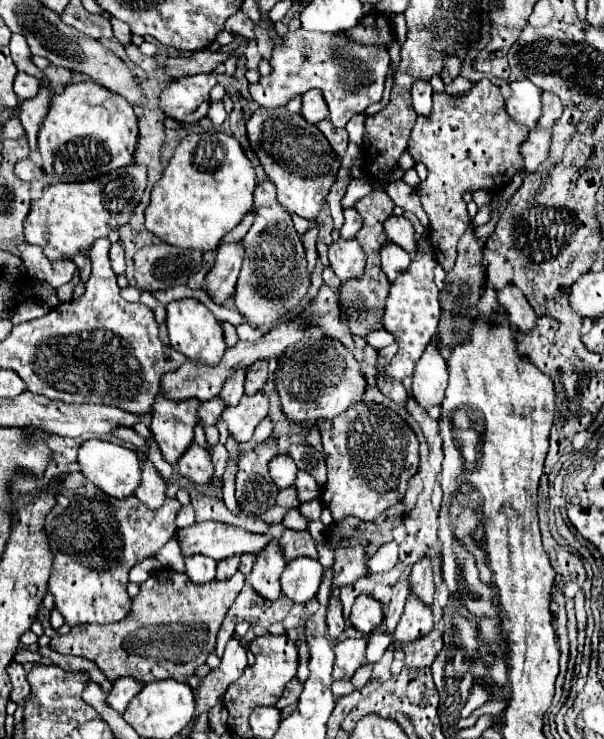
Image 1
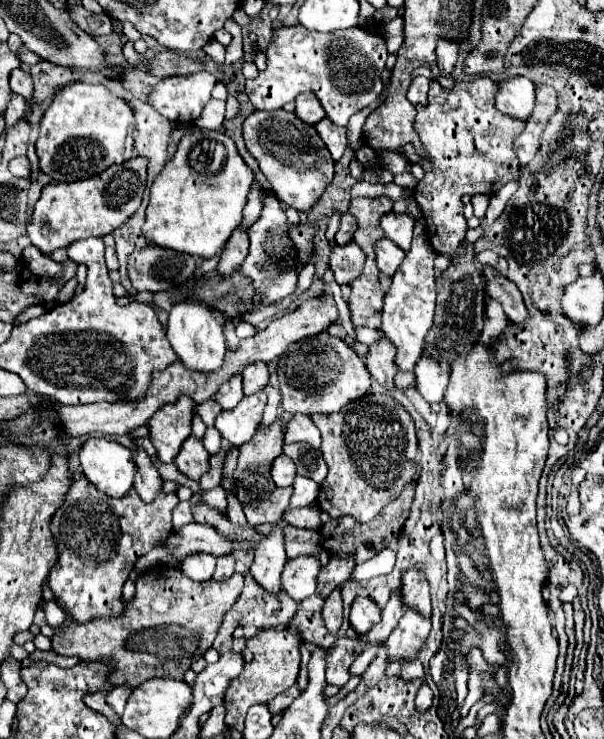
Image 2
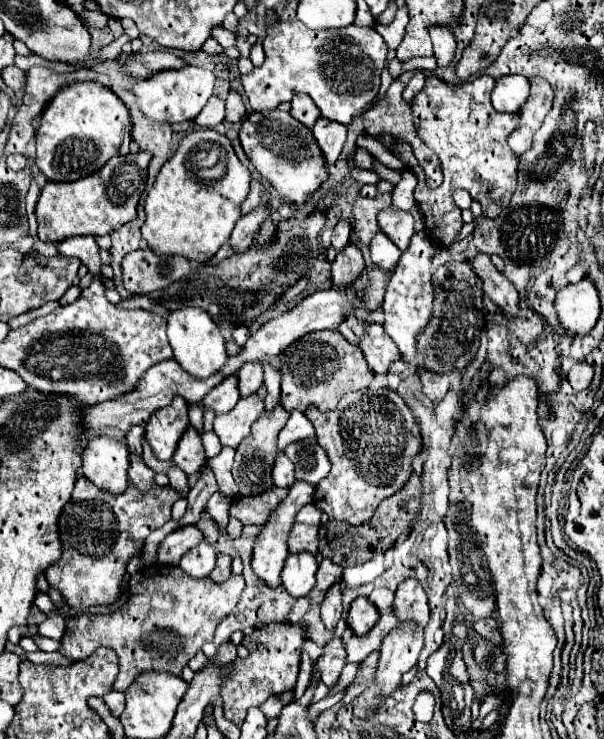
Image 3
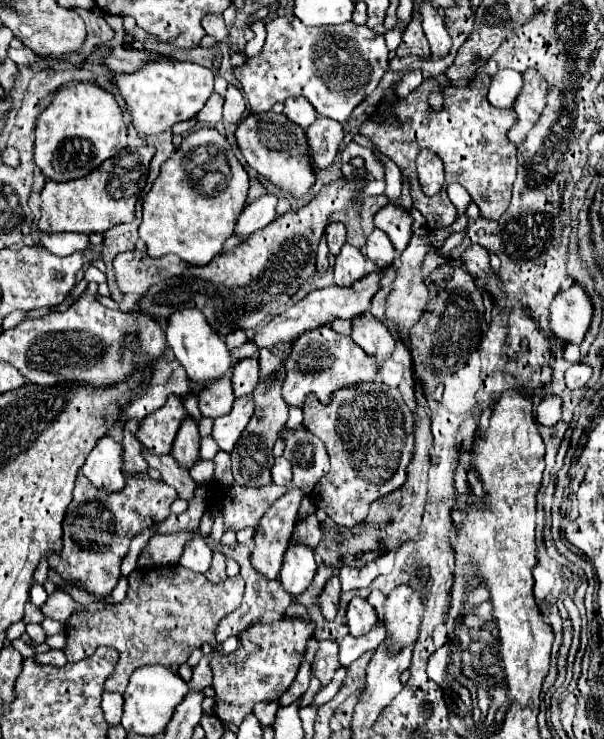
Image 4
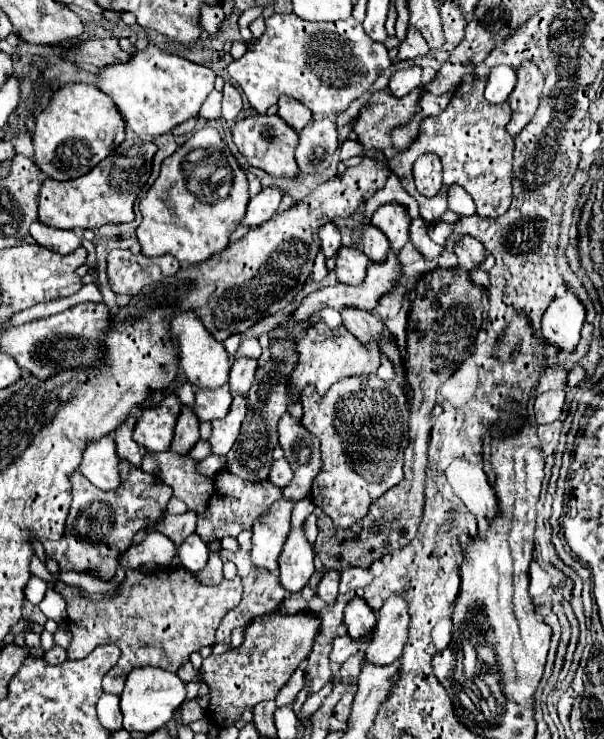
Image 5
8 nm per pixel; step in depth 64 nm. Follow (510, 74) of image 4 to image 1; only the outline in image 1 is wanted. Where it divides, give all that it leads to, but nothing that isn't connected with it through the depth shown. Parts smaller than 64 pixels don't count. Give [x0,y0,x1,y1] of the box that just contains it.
[504,80,540,128]

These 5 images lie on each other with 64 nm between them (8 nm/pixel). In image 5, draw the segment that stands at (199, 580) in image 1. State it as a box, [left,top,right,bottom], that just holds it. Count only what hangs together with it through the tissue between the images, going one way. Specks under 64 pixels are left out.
[178,534,208,572]

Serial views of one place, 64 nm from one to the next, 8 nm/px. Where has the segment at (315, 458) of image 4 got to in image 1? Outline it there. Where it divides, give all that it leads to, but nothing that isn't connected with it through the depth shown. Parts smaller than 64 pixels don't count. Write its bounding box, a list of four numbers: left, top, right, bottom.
[288,444,326,486]

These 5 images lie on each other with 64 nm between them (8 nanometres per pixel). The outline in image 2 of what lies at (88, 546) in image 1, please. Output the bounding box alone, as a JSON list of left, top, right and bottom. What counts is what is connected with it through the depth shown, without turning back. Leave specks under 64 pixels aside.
[48,474,178,622]

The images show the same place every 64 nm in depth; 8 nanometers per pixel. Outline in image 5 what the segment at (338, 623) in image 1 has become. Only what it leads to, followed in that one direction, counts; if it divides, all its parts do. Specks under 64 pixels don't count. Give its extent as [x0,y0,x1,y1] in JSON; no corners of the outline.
[318,570,340,606]

